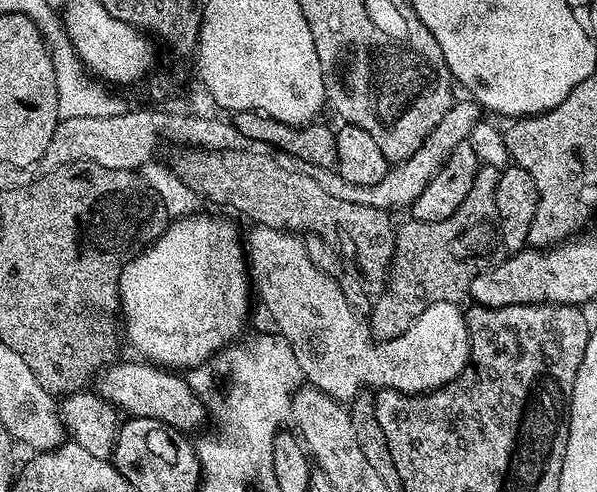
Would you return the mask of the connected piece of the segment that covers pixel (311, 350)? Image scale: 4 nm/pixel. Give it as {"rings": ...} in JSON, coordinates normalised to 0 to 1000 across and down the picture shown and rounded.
{"rings":[[[427,455],[424,463],[409,482],[424,585],[430,602],[432,596],[439,602],[434,604],[437,618],[456,632],[456,648],[462,648],[462,671],[491,717],[491,740],[497,756],[506,756],[524,789],[543,795],[563,815],[580,819],[601,805],[611,793],[606,791],[611,783],[621,783],[626,795],[660,791],[665,799],[698,803],[735,791],[774,760],[774,748],[786,736],[791,715],[791,683],[781,663],[781,644],[767,630],[769,622],[762,614],[724,616],[680,671],[663,681],[663,689],[628,693],[620,683],[618,659],[593,638],[571,583],[543,549],[533,547],[531,535],[519,524],[511,494],[499,484],[504,480],[457,457]]]}

